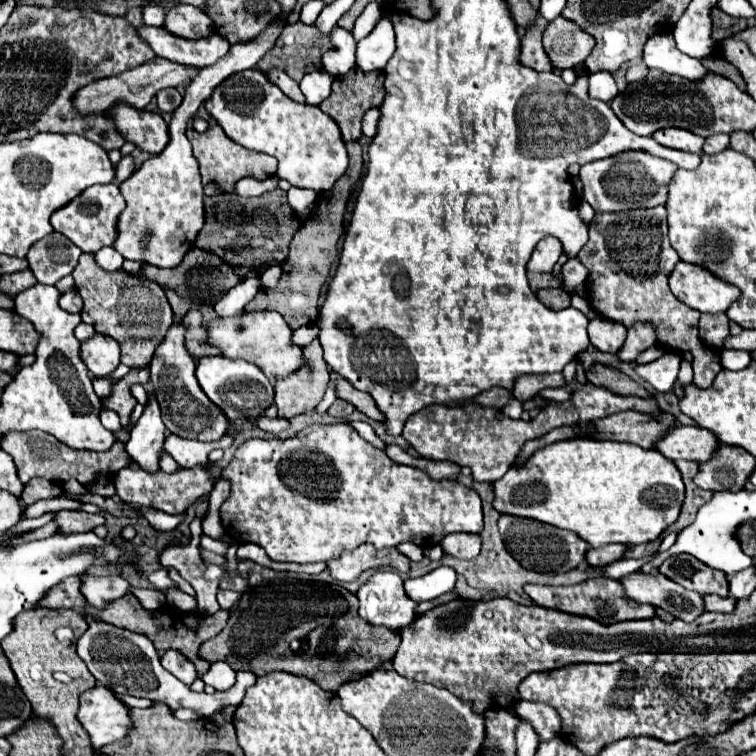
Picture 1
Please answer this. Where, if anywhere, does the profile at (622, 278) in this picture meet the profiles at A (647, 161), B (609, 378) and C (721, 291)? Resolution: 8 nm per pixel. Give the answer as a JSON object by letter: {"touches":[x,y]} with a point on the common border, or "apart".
{"A":{"touches":[630,209]},"B":"apart","C":{"touches":[676,296]}}

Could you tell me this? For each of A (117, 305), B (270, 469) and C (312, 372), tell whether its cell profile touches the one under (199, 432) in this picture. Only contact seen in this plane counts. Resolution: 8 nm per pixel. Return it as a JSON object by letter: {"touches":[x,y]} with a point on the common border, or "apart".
{"A":{"touches":[162,341]},"B":"apart","C":"apart"}

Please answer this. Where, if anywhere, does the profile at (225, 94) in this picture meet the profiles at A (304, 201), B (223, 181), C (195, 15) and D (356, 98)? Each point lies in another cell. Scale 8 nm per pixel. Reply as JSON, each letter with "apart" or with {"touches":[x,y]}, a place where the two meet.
{"A":{"touches":[305,188]},"B":{"touches":[244,146]},"C":"apart","D":{"touches":[334,122]}}

